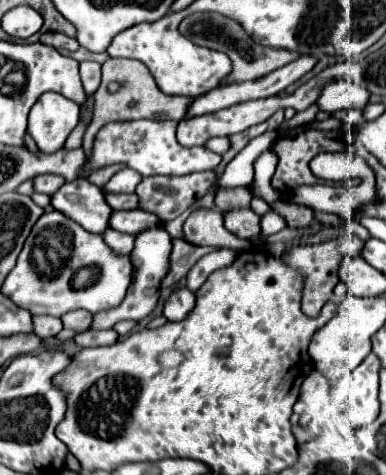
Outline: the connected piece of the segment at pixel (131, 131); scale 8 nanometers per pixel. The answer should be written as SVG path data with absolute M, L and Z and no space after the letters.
M115 121L107 123L99 129L93 141L91 155L85 157L85 163L81 167L81 179L87 179L91 171L101 169L105 165L123 163L135 171L139 171L143 177L149 175L185 175L195 171L209 171L219 165L221 155L207 151L203 146L191 148L181 147L179 143L173 143L175 137L175 125L139 125L133 127L131 121Z

